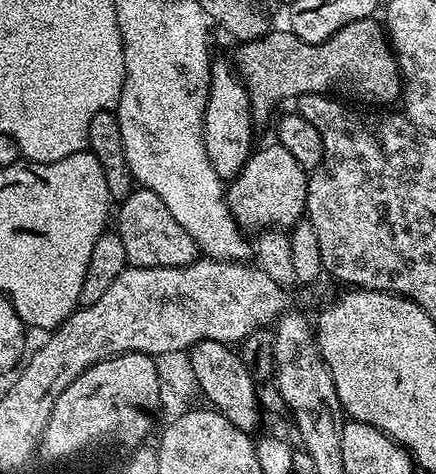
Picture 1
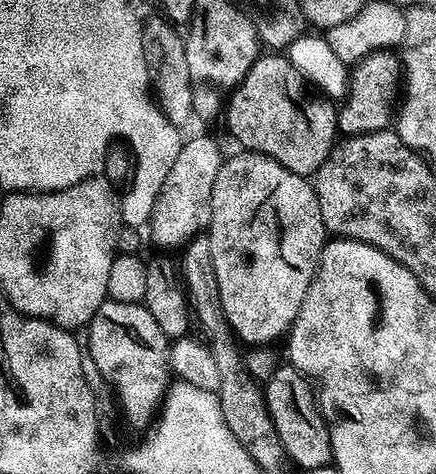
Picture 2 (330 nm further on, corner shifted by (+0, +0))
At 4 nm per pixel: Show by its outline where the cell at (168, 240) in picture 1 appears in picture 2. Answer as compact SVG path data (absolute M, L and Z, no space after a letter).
M192 136L189 140L187 137L181 143L180 153L178 158L174 158L174 166L170 166L170 174L166 174L166 182L150 221L152 240L160 247L157 249L179 249L193 236L207 229L212 213L214 178L218 178L221 163L220 148L210 137Z

